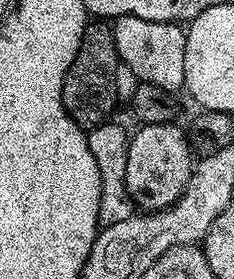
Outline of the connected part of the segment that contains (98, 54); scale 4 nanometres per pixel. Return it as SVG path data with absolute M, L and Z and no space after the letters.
M103 23L88 24L81 38L81 45L76 51L75 59L68 67L68 72L61 84L61 100L65 111L73 120L85 129L101 126L110 120L115 103L117 104L114 87L117 50L114 49L112 30Z

